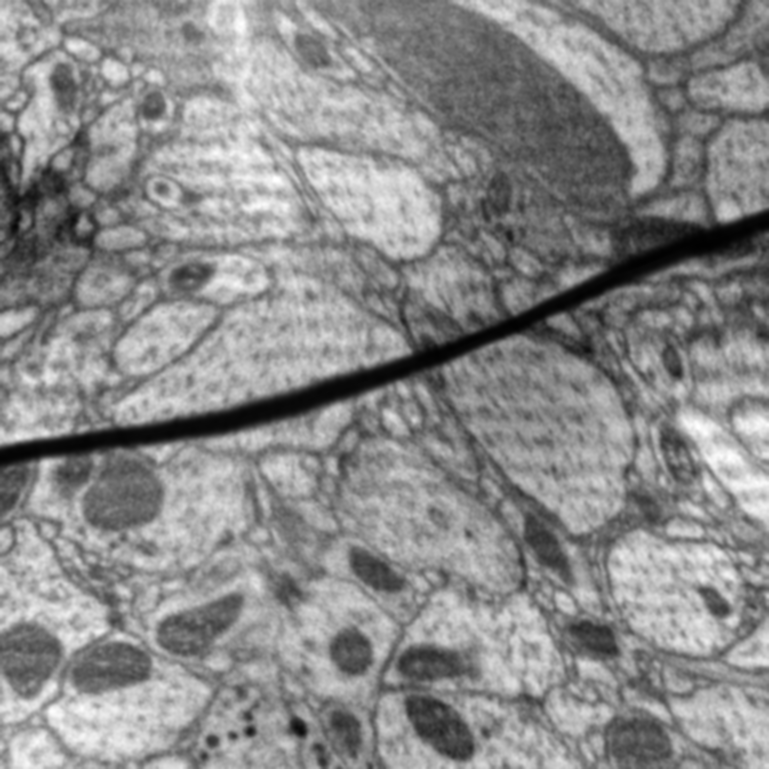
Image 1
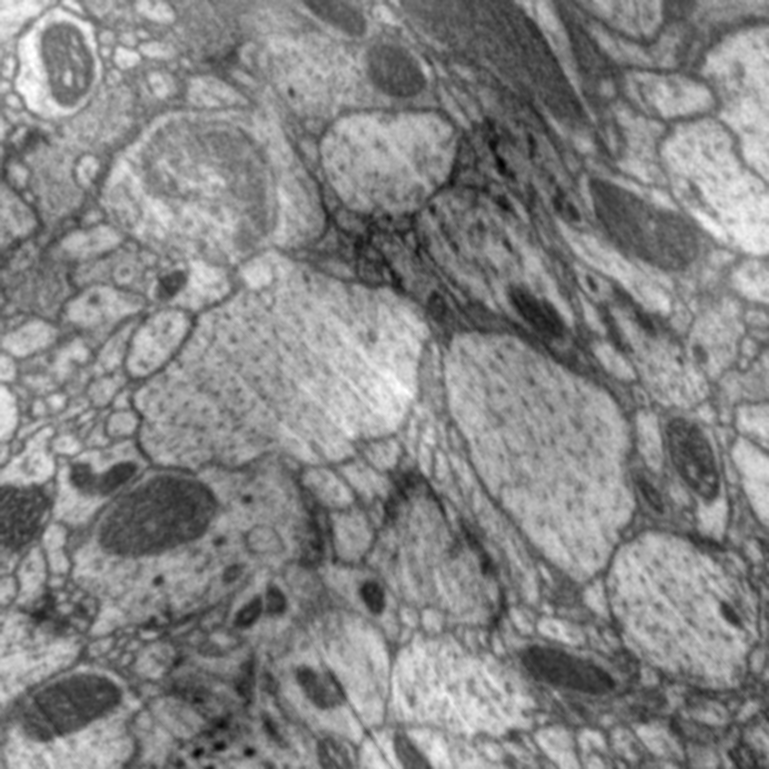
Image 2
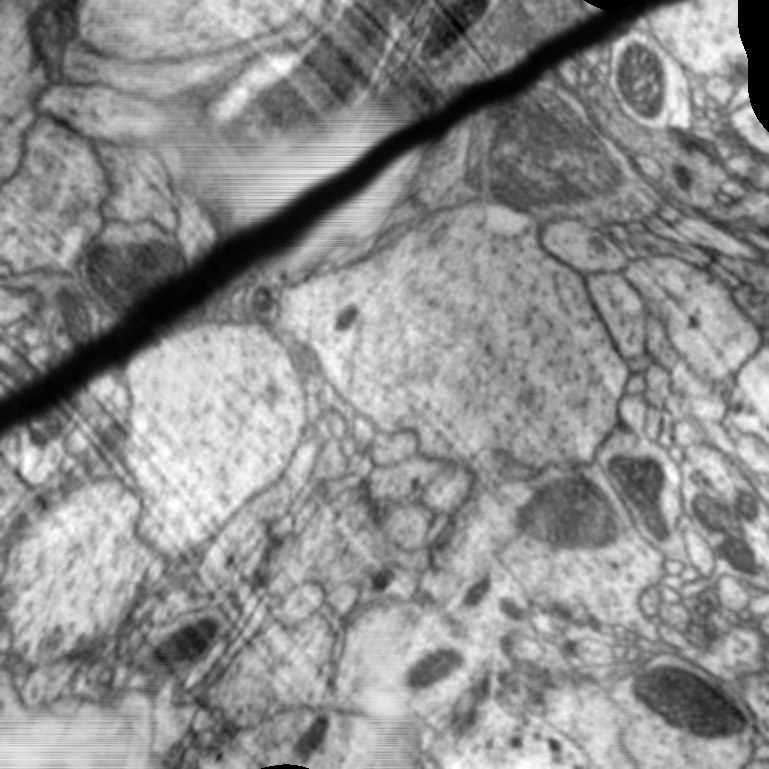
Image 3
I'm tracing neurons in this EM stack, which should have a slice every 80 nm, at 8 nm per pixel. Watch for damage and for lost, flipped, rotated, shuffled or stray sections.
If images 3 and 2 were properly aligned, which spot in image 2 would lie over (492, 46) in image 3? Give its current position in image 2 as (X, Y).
(287, 35)

